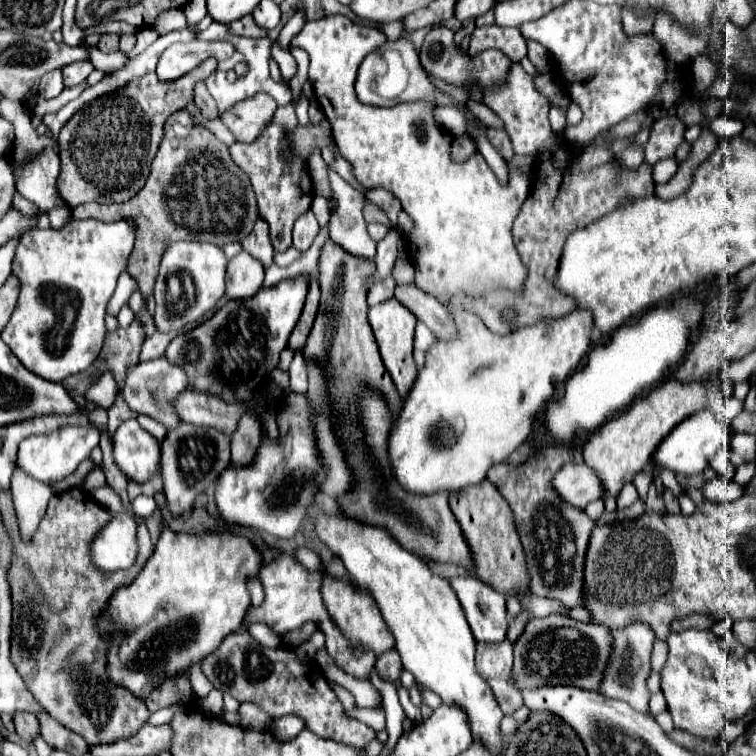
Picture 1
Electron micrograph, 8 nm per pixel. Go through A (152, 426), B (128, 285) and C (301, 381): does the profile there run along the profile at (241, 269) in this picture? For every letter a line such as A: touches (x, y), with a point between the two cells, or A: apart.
A: apart
B: apart
C: apart

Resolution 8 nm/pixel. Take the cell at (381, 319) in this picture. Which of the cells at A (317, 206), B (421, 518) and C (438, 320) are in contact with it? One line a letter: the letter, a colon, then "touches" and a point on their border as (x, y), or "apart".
A: apart
B: touches (381, 357)
C: touches (405, 308)

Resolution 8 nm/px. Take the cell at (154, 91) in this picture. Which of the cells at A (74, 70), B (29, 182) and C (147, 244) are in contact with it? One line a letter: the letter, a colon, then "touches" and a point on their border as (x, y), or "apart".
A: apart
B: touches (57, 178)
C: touches (148, 174)

